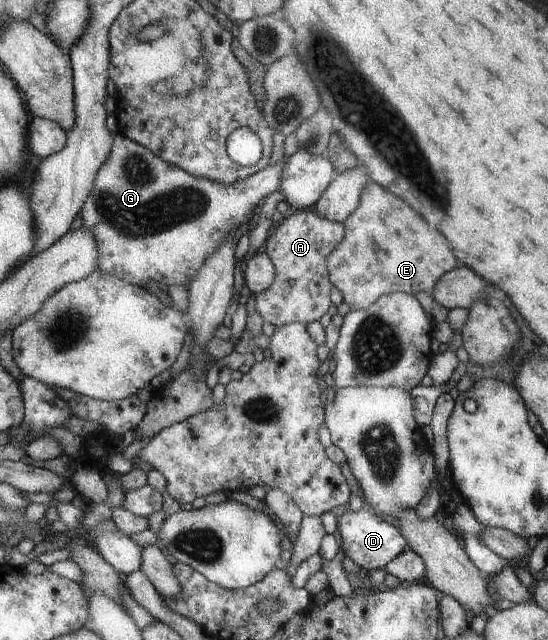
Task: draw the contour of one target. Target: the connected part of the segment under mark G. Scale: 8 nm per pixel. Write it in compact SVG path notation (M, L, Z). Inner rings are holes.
M118 132L80 212L97 243L96 269L133 285L162 281L186 286L224 236L244 224L260 200L279 190L289 158L225 185L189 173Z

